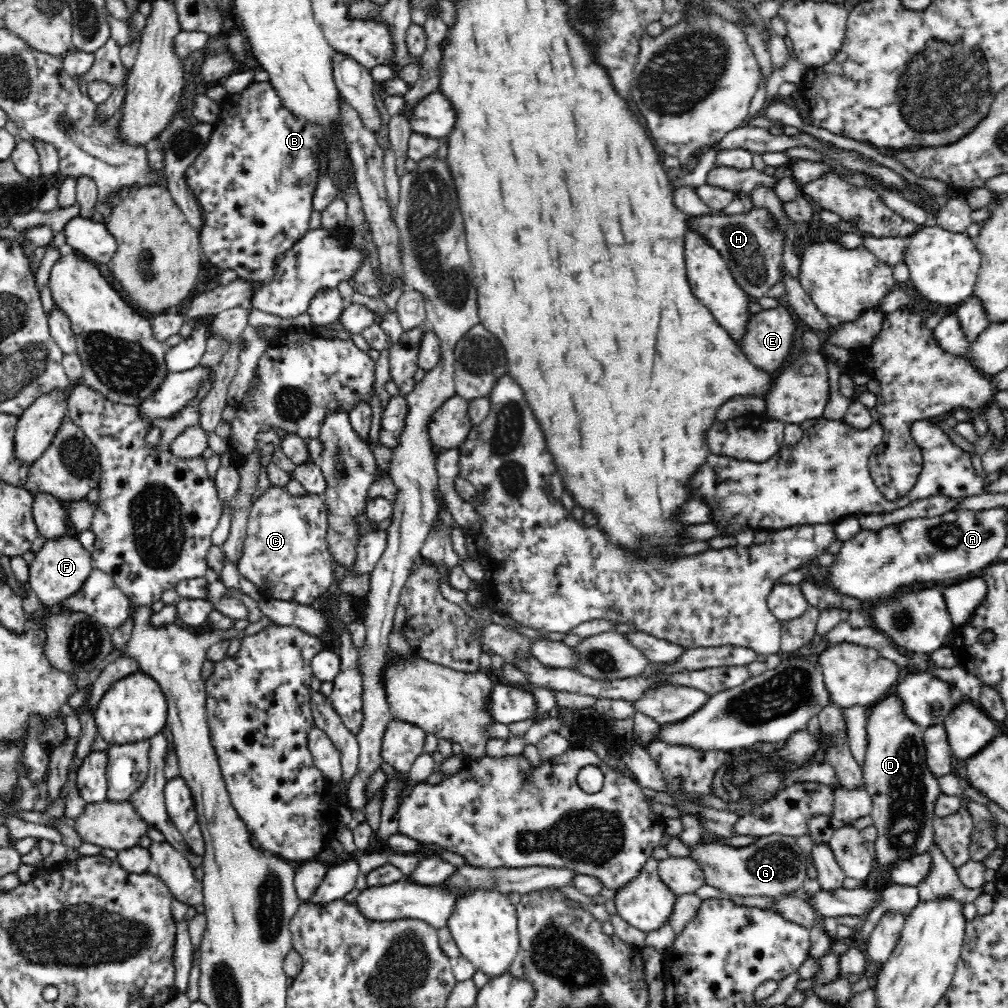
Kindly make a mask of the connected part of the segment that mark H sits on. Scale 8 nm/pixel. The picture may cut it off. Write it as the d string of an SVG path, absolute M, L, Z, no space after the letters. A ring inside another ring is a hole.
M752 207L742 214L723 214L688 216L687 226L690 230L701 234L727 262L732 276L744 293L753 300L767 296L768 290L780 281L784 272L784 244L786 234L778 220L768 211L768 208Z

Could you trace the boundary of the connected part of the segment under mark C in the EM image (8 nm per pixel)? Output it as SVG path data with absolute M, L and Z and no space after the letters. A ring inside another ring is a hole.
M271 485L250 509L238 574L275 600L315 605L320 596L335 586L334 563L326 536L328 507L321 495L291 496L286 487Z

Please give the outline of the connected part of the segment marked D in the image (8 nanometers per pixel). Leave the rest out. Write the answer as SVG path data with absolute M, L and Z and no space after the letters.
M892 693L875 703L874 706L869 707L867 719L868 744L864 758L863 789L872 799L873 809L869 815L877 828L877 838L872 843L871 849L876 856L875 860L878 862L880 870L890 872L890 868L901 860L908 860L910 856L928 853L934 836L933 820L937 817L935 804L942 792L938 786L938 777L927 766L923 728L914 724L906 716L897 694Z

